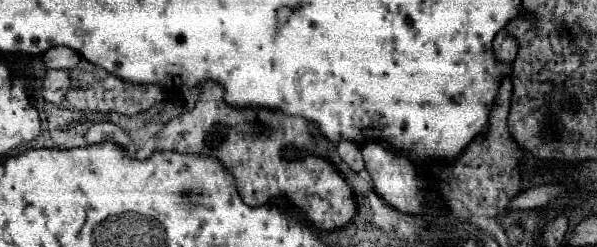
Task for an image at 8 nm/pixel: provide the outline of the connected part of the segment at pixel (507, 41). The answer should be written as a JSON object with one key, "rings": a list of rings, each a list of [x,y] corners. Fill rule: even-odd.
{"rings":[[[501,30],[493,41],[493,50],[501,62],[511,64],[517,55],[518,44],[508,32]]]}

